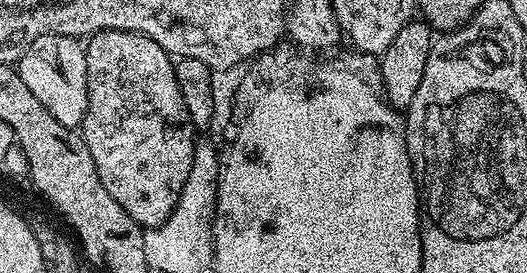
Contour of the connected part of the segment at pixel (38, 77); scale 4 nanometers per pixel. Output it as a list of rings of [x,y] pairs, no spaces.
[[[42,35],[30,43],[30,51],[20,56],[18,72],[22,83],[62,127],[76,129],[83,126],[88,106],[88,68],[84,45],[77,38],[66,35]]]

